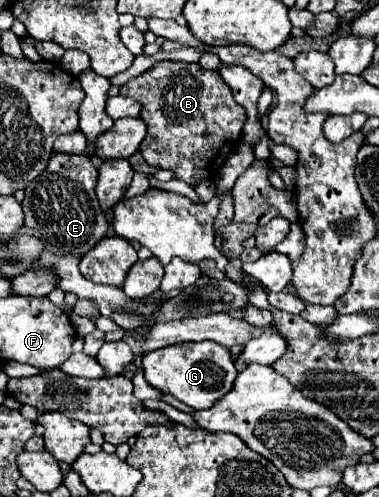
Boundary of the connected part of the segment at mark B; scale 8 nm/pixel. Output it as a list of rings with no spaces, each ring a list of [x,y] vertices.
[[[158,63],[154,69],[148,69],[140,77],[130,79],[122,85],[122,95],[136,99],[142,105],[140,117],[148,125],[148,133],[140,143],[140,153],[150,167],[168,169],[174,173],[176,179],[182,179],[190,187],[194,187],[202,179],[214,181],[218,177],[220,167],[226,163],[228,155],[238,145],[242,135],[242,127],[246,123],[246,109],[234,103],[230,89],[222,79],[218,79],[218,71],[202,69],[198,63]]]

